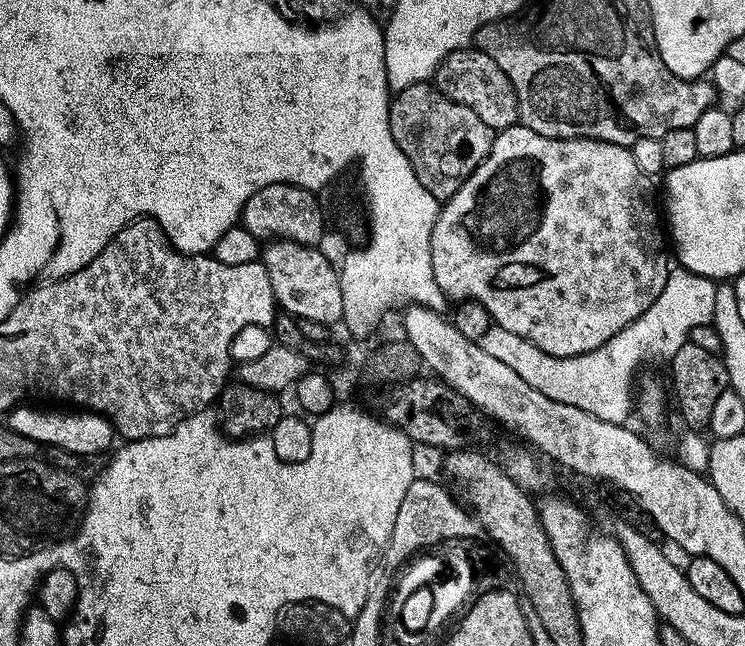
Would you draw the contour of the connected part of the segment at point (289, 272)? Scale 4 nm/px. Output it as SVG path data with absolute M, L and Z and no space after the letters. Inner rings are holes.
M273 240L263 249L262 263L270 274L270 286L276 295L277 305L284 308L297 321L322 322L339 325L344 318L340 272L320 253L316 246L295 244L292 240Z

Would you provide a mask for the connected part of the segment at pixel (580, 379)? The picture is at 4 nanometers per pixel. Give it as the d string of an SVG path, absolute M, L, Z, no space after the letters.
M681 266L673 267L666 278L666 286L662 286L662 294L658 294L656 301L637 320L618 330L618 334L614 334L610 342L598 346L598 350L581 356L551 356L518 334L495 326L478 343L486 354L506 362L510 370L518 370L521 378L530 382L534 390L542 390L546 398L578 406L606 422L624 424L627 416L634 412L632 379L636 371L647 360L671 361L672 356L689 343L694 326L712 324L717 287L715 279L699 276Z

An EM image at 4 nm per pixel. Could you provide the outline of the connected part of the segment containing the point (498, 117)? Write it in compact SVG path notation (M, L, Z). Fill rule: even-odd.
M479 50L451 52L437 65L434 86L446 98L462 106L470 106L470 110L474 110L474 114L478 114L478 118L482 118L482 122L494 130L510 128L519 121L520 111L514 86L510 78L506 78L502 66L498 66L490 54Z

